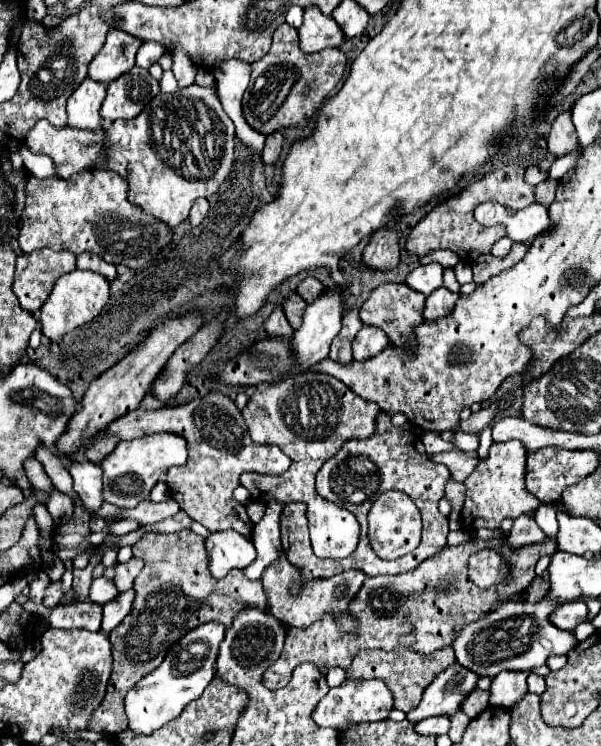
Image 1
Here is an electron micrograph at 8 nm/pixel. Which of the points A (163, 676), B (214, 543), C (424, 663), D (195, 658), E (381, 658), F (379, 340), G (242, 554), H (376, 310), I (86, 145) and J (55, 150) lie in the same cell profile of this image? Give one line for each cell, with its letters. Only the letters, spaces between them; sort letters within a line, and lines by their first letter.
A D
B G
C E
F
H
I J

